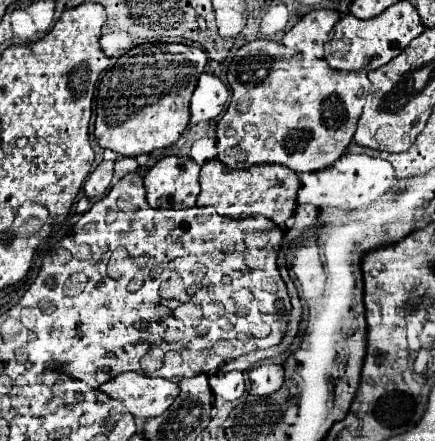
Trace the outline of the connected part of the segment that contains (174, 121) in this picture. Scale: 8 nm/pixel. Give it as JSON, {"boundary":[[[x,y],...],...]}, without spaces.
{"boundary":[[[140,44],[118,58],[118,62],[102,74],[96,98],[94,136],[100,148],[110,148],[122,156],[140,156],[158,148],[172,146],[186,130],[190,120],[190,96],[198,76],[204,72],[208,56],[198,46],[186,44]]]}

